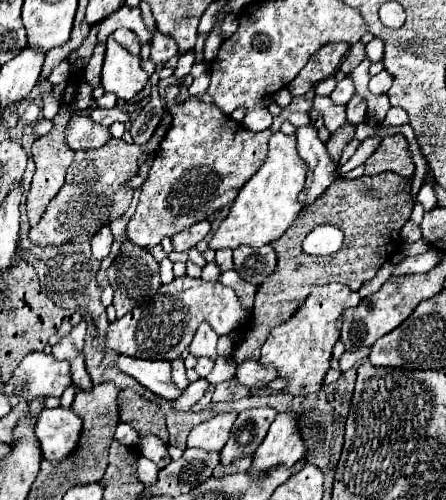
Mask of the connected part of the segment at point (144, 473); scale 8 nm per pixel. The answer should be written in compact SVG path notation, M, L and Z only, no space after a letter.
M138 452L138 456L136 456L136 462L132 464L134 468L136 468L136 476L138 476L138 480L142 482L142 484L154 484L156 482L156 474L158 474L158 466L152 462L152 460L148 460L146 456L142 456L140 452Z

